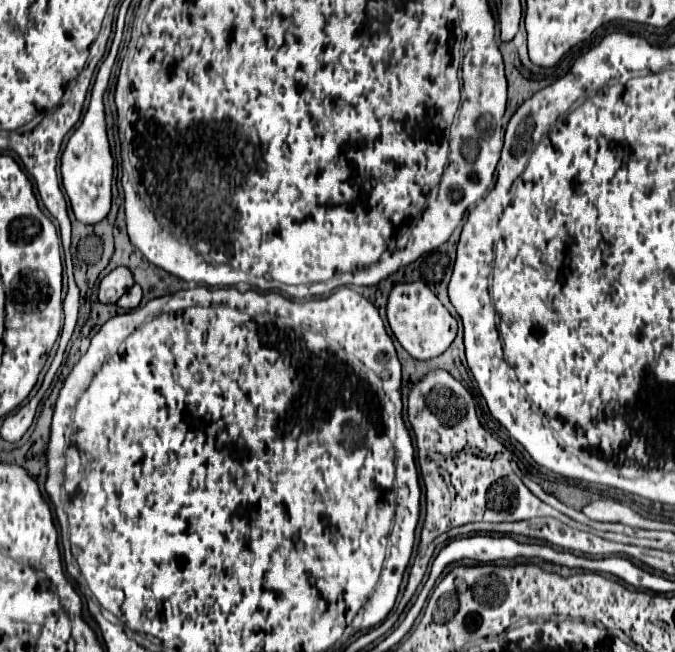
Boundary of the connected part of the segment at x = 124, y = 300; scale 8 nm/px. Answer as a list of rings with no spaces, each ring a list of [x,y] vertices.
[[[132,285],[132,289],[118,299],[118,307],[136,309],[136,307],[140,305],[140,299],[142,299],[142,289],[140,289],[140,285]]]

